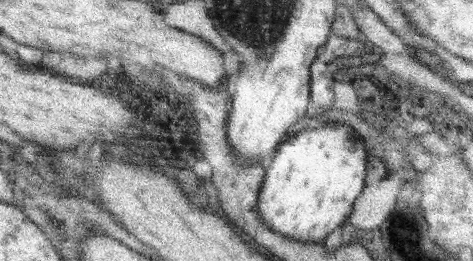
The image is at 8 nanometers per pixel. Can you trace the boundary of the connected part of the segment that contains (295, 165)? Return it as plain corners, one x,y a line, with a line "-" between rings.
324,122
316,129
304,128
295,135
289,135
276,149
272,164
265,169
265,178
260,187
260,218
268,228
286,238
300,242
324,241
336,226
344,225
354,201
363,190
367,157
363,140
342,122

